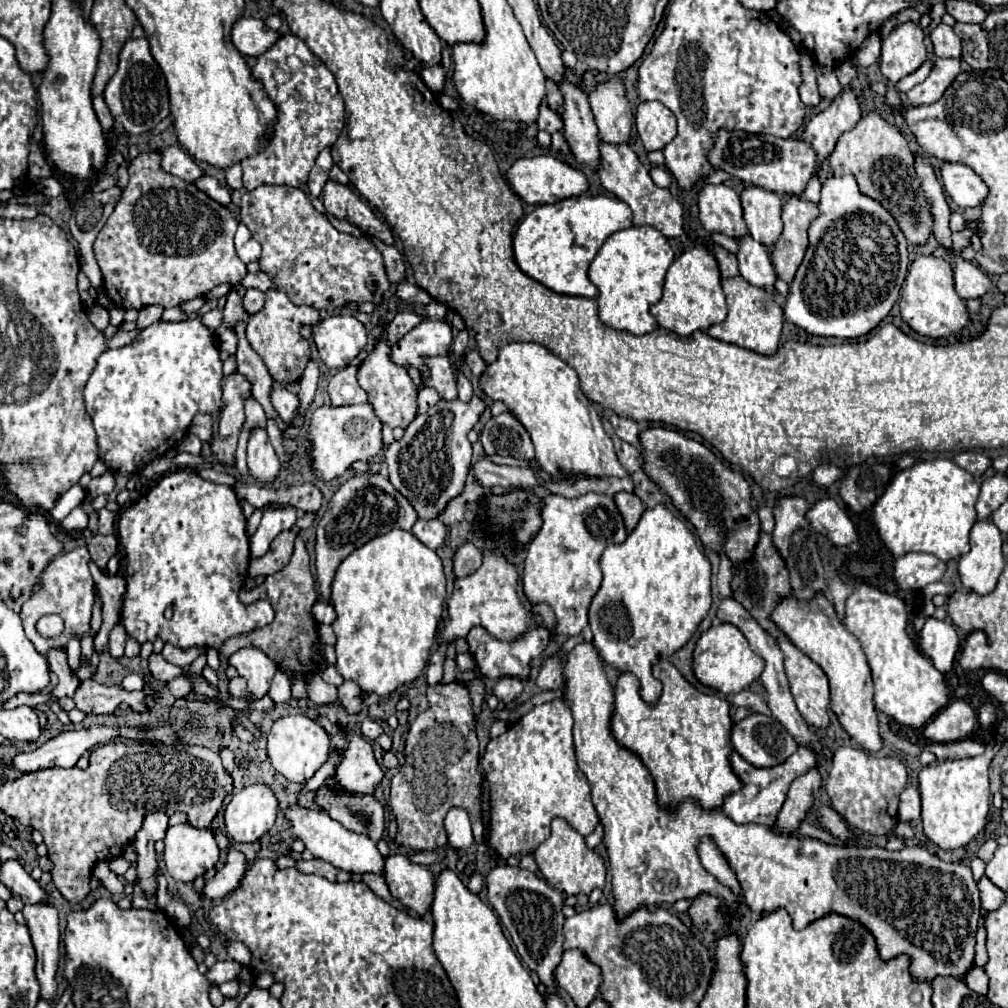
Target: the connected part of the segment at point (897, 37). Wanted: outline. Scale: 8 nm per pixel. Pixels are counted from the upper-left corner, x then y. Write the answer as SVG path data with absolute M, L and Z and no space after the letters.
M914 22L898 26L890 36L882 40L880 70L892 84L918 70L924 60L924 30L920 30Z

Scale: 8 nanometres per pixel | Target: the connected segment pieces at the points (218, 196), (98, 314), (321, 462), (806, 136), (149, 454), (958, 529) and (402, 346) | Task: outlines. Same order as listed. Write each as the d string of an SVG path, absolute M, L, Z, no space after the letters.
M204 174L204 176L200 176L194 184L196 184L198 190L202 190L204 194L208 194L212 200L220 202L222 206L228 206L228 204L230 204L230 190L228 190L226 186L222 186L216 178Z
M98 304L88 310L88 316L90 316L90 322L92 322L98 330L104 330L104 328L110 324L110 320L108 320L108 310L102 308L102 306L98 306Z
M356 404L356 406L322 406L314 412L310 422L308 440L312 442L312 468L318 472L322 480L332 480L344 474L354 460L370 462L382 448L382 422L376 418L372 404Z
M856 88L844 90L838 98L834 98L834 102L826 110L816 114L806 124L802 140L808 142L816 150L818 160L824 162L832 154L840 134L852 130L860 118L862 118L860 90Z
M200 316L182 322L158 320L144 328L134 342L118 350L106 350L84 388L86 410L94 420L98 434L100 458L110 470L120 474L136 474L148 462L168 450L168 440L180 440L198 412L216 414L222 408L222 360L214 332L202 324Z
M934 458L898 472L884 494L874 504L874 524L886 548L896 556L908 552L926 552L948 562L970 550L968 534L974 526L974 504L980 484L972 474L948 458Z
M424 320L408 334L404 334L392 348L392 362L402 368L416 368L424 378L428 378L428 370L424 370L424 358L430 356L448 356L452 346L452 330L446 320Z

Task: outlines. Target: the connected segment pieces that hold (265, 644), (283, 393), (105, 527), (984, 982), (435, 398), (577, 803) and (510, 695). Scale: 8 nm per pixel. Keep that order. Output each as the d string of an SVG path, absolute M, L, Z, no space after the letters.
M296 536L294 548L296 550L294 550L288 566L284 566L280 572L268 576L266 582L264 582L266 598L270 600L274 614L276 614L274 620L260 630L254 630L254 632L248 632L248 634L238 634L236 638L228 638L224 642L224 646L220 646L220 654L226 654L226 658L228 658L244 646L260 648L266 656L270 656L278 664L278 668L292 674L292 680L294 680L292 682L292 696L294 698L306 698L304 676L314 670L316 660L320 660L322 666L324 666L324 656L316 648L318 642L320 642L320 636L316 632L316 620L314 620L310 610L312 610L312 604L318 600L318 596L316 596L316 588L314 588L314 578L310 574L310 558L308 558L308 552L306 552L300 536Z
M274 384L272 386L272 392L270 392L270 398L272 398L272 404L276 408L276 412L280 414L280 418L288 424L292 422L294 424L294 418L296 418L296 412L300 408L300 400L298 396L288 390L286 386L280 386L280 384Z
M106 508L98 510L96 514L98 514L98 532L100 532L100 534L116 534L114 524L116 524L116 520L118 520L118 514L114 514L114 512L106 510Z
M972 964L970 970L964 974L964 982L966 982L974 992L978 992L978 994L986 994L986 992L988 992L988 976L986 976L986 972L984 972L980 966L976 966L976 964Z
M419 387L418 390L418 410L417 414L426 413L434 404L440 400L440 396L431 387Z
M552 700L540 706L534 706L534 710L530 710L526 716L510 724L502 736L492 738L488 742L486 754L482 758L482 768L490 786L488 840L490 840L490 846L504 860L518 854L532 854L540 846L540 842L546 840L546 832L550 832L552 818L558 818L558 816L564 818L582 836L588 836L600 822L590 800L590 784L576 764L572 726L574 726L574 720L572 720L570 708L562 700Z
M500 678L500 682L494 686L494 696L500 702L510 704L522 694L522 688L524 688L524 682L518 678Z

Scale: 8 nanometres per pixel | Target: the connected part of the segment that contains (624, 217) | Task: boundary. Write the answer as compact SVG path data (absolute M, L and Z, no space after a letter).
M574 196L556 204L542 204L530 212L514 234L514 256L524 274L554 292L596 298L598 288L588 278L588 266L604 240L632 226L632 210L626 202L612 196Z

